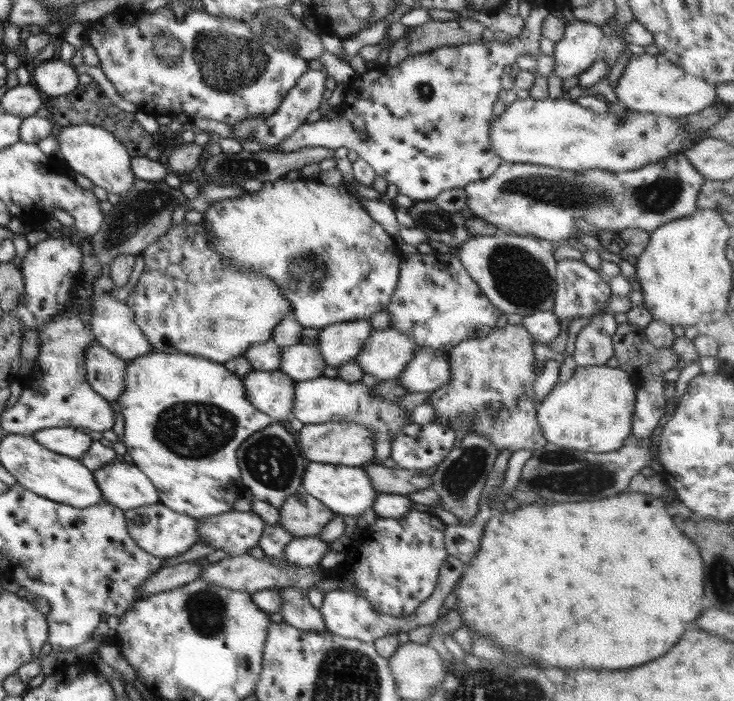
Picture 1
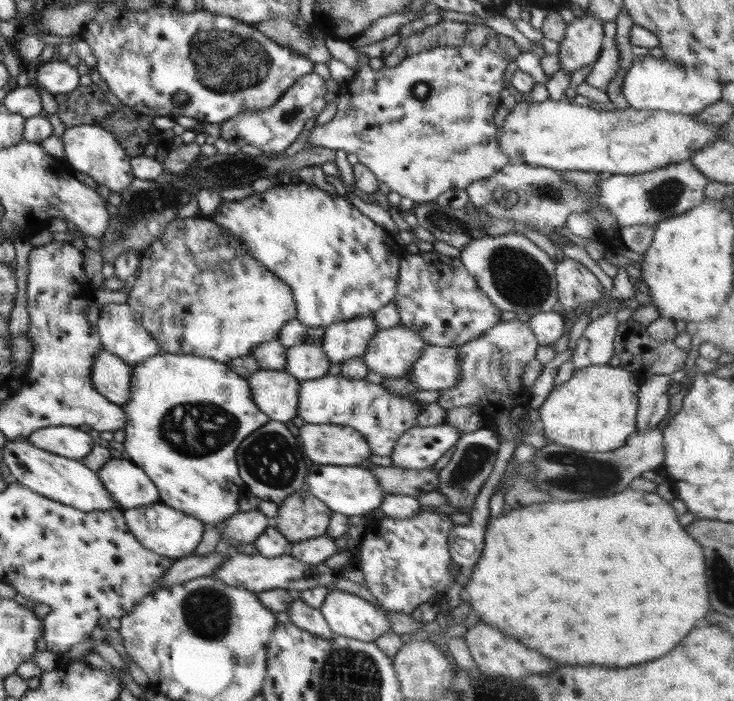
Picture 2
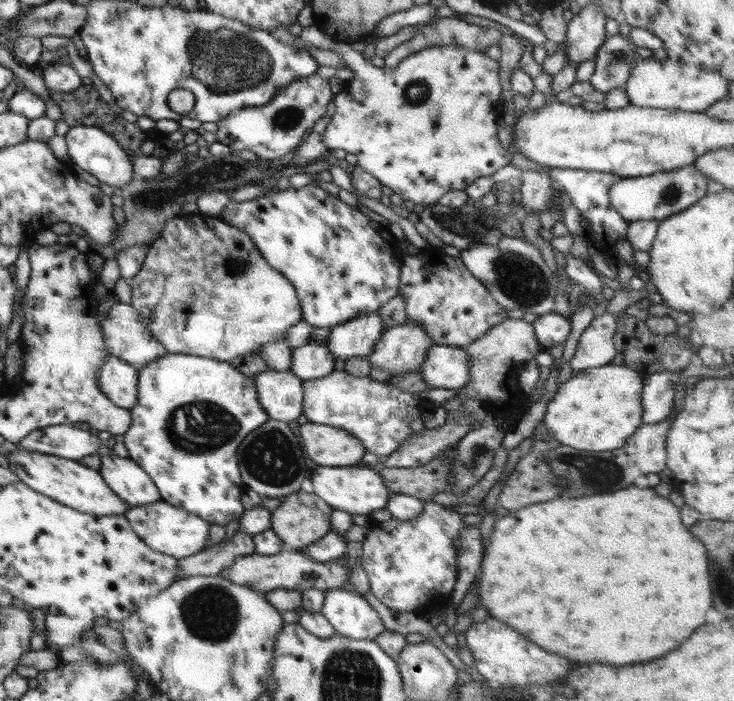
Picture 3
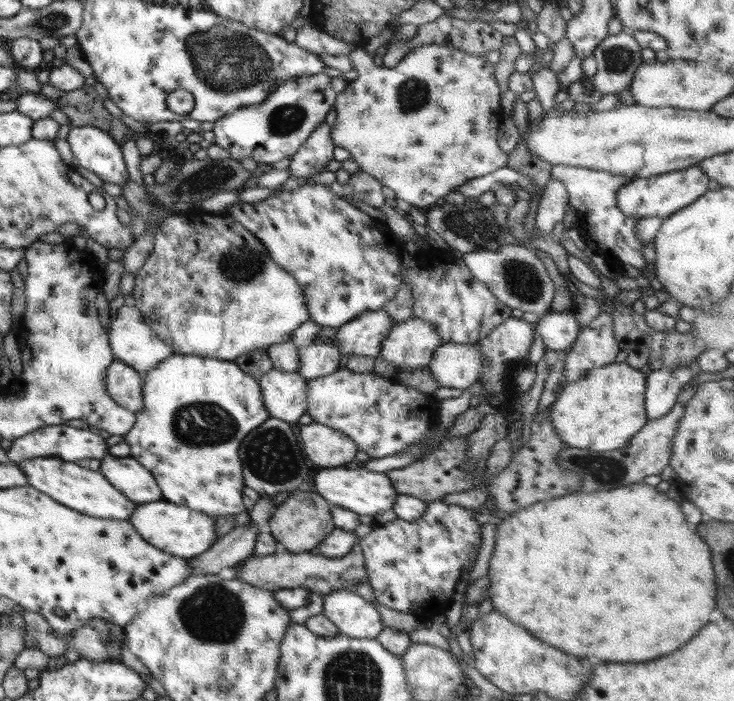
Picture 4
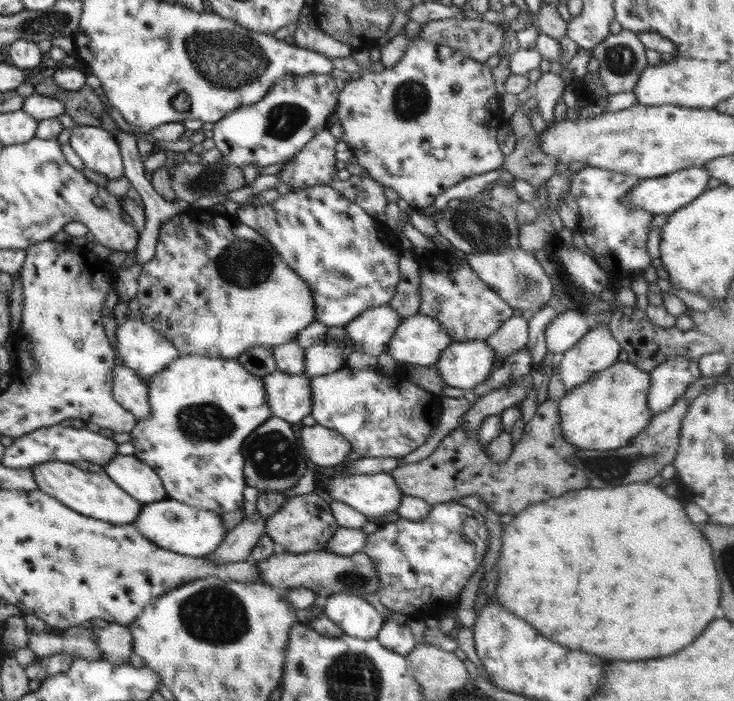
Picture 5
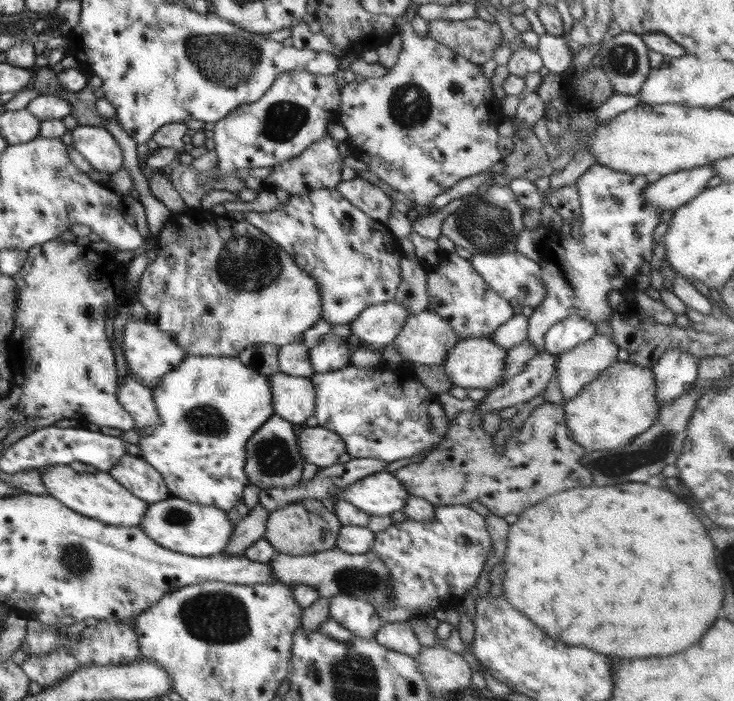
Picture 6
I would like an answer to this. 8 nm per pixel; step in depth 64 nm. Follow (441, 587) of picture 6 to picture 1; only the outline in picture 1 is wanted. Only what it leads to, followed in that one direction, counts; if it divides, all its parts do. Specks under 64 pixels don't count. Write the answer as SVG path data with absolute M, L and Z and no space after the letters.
M415 509L410 510L408 514L404 514L404 516L400 516L398 518L384 518L384 517L377 517L374 524L368 526L368 536L366 536L366 540L362 542L362 546L360 546L360 566L362 568L352 568L350 566L348 570L348 574L344 576L340 576L338 580L342 582L348 582L348 584L355 587L356 590L360 590L363 593L365 593L365 600L367 602L370 602L372 604L372 607L381 614L392 616L392 617L408 617L410 614L413 614L417 609L418 606L421 606L428 597L430 597L434 590L436 584L438 584L438 576L440 576L440 566L442 566L442 562L448 558L448 551L446 550L446 547L444 546L444 532L446 530L446 523L444 523L440 517L438 517L436 514L432 514L430 512L424 511L418 511Z

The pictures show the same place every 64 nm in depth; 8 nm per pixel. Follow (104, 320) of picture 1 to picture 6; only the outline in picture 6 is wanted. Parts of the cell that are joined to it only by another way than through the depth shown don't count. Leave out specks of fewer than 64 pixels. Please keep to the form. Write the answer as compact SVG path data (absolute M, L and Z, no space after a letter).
M132 319L128 320L124 328L122 352L131 372L144 386L151 389L156 388L160 380L188 356L186 351L176 343L174 337L162 332L156 328L156 325L146 321L135 322Z

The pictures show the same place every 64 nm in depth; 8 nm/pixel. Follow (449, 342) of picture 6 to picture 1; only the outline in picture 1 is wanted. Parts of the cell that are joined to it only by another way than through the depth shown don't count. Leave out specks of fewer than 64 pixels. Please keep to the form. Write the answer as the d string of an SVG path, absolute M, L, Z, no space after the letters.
M394 327L374 330L352 361L362 367L364 374L372 374L376 380L396 379L417 349L416 341L408 333Z

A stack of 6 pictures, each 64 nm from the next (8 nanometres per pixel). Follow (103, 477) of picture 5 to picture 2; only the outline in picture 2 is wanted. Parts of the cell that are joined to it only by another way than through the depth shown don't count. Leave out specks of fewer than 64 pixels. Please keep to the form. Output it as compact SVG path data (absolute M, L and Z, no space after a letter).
M8 439L8 442L2 447L2 460L6 462L14 480L49 499L60 501L62 504L84 512L124 510L104 487L97 471L84 466L77 459L69 459L46 450L40 450L40 448L32 446L27 439Z

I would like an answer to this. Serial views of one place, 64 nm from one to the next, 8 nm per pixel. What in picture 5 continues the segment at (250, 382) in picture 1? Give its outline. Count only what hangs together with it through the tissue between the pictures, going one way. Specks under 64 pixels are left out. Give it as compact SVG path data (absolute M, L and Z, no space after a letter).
M276 370L262 377L262 381L272 415L289 423L297 423L310 414L310 378Z

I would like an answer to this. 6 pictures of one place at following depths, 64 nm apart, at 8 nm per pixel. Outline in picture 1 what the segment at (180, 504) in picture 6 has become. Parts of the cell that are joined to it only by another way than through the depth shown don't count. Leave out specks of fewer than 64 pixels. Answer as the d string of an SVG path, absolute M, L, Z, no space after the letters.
M158 502L123 511L128 535L140 548L161 559L184 554L198 542L198 521L193 516L179 513Z

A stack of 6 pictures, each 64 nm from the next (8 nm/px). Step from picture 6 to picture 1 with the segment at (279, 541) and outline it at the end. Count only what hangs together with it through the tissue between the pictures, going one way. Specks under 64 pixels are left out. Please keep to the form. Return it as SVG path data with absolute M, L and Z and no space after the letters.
M301 490L289 496L279 508L280 521L294 538L316 537L336 517L321 500Z

